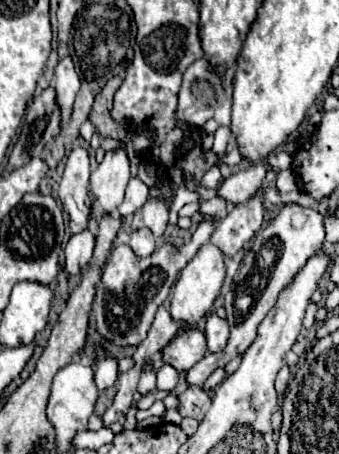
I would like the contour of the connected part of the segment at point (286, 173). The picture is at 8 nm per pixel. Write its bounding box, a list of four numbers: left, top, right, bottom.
[276,170,298,194]

